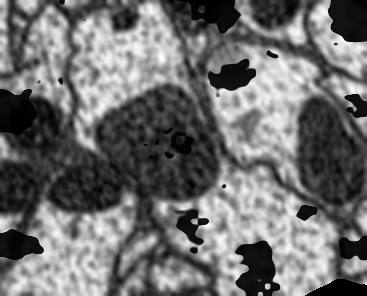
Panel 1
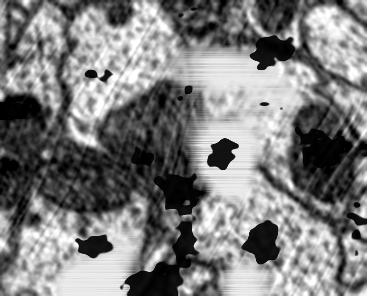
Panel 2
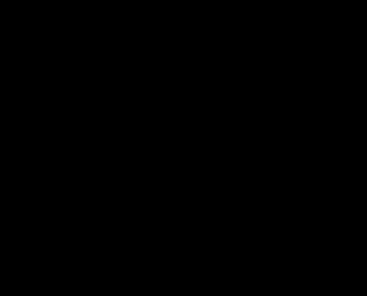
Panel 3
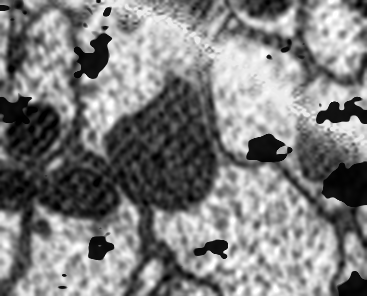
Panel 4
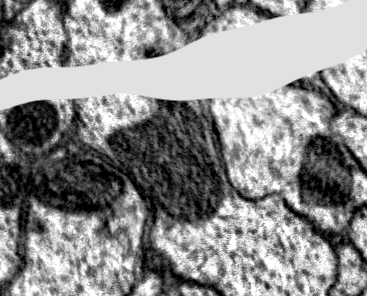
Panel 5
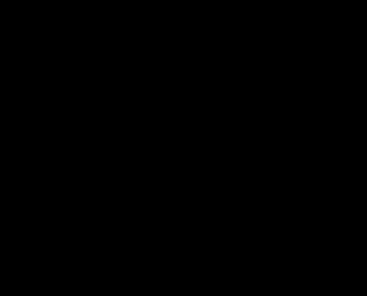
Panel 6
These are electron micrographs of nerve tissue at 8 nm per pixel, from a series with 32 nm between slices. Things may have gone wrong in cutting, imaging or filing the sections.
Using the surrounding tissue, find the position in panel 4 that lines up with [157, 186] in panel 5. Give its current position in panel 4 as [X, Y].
[148, 184]

